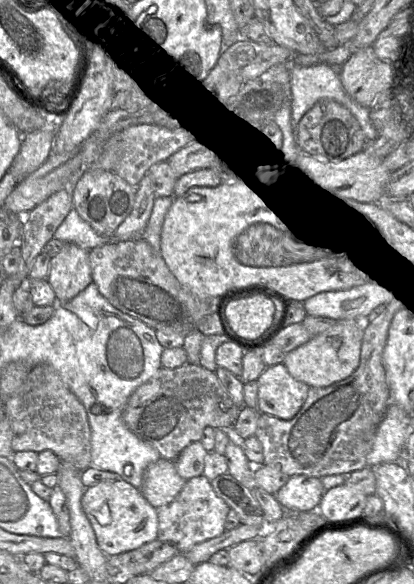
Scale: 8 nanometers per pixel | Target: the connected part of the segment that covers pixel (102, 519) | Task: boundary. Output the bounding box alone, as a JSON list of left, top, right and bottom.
[81,478,157,556]

